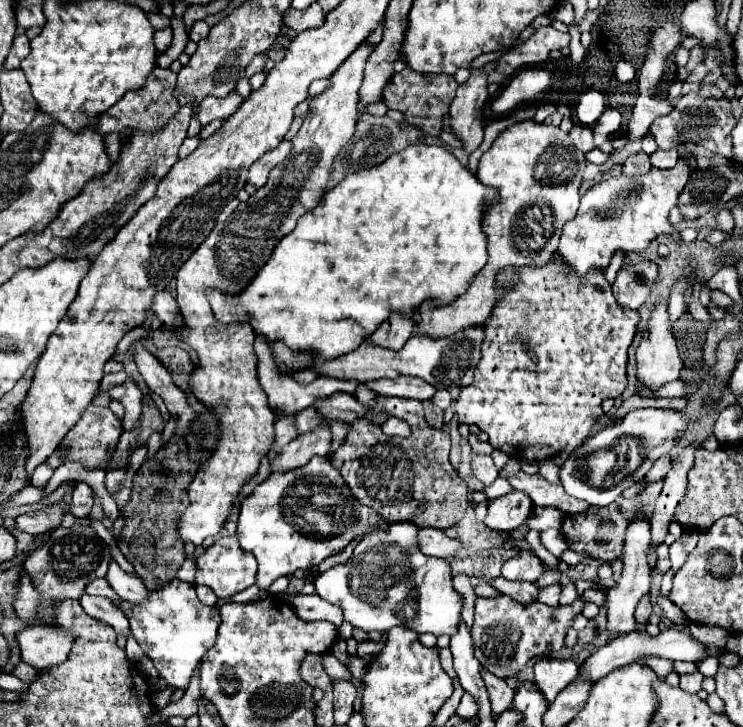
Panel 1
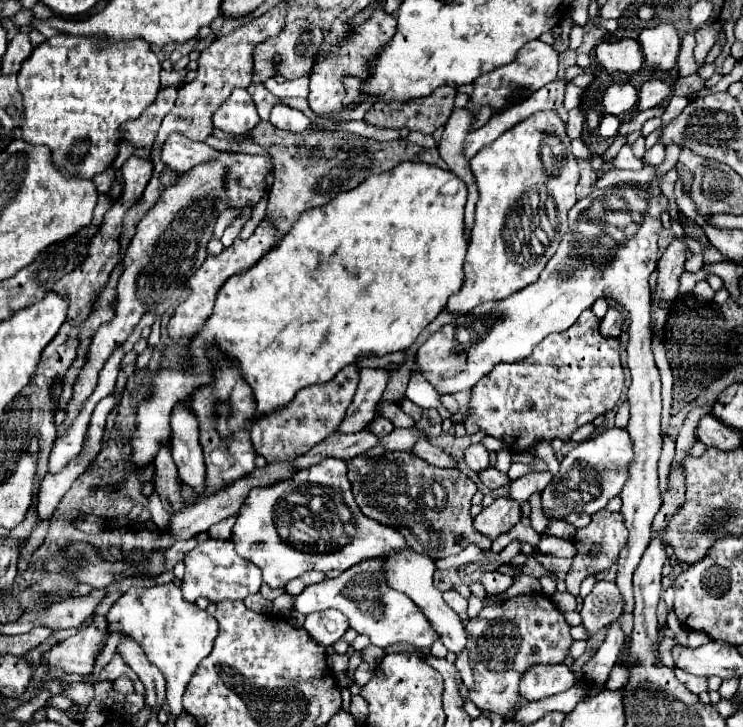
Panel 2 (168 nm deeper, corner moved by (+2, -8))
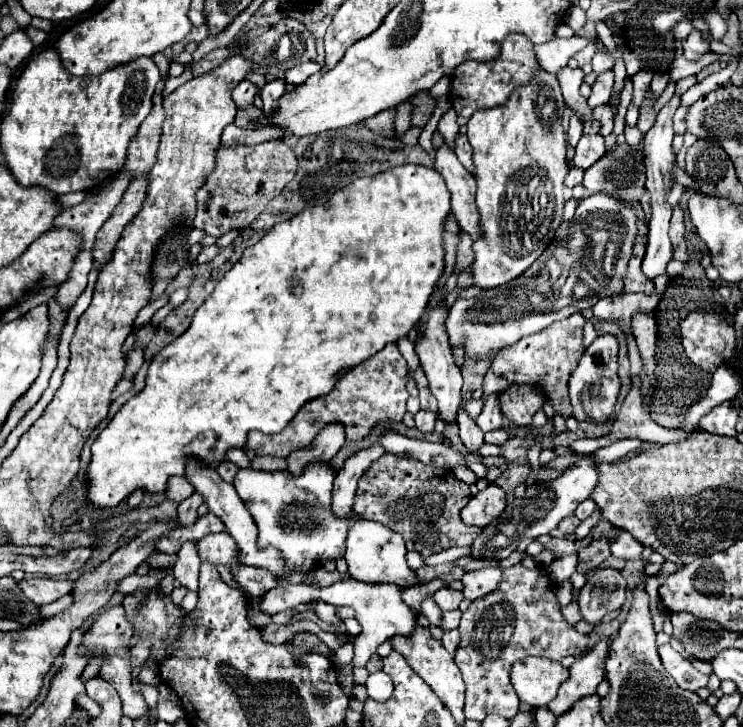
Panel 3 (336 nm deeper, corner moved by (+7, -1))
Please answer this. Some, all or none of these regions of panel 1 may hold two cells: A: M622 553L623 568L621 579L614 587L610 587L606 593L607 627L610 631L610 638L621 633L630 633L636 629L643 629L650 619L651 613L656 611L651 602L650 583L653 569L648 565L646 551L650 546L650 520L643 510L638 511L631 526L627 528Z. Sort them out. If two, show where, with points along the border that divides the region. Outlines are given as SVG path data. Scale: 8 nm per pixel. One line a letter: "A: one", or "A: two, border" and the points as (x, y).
A: two, border (647, 593), (638, 601), (634, 610), (633, 615), (637, 628)

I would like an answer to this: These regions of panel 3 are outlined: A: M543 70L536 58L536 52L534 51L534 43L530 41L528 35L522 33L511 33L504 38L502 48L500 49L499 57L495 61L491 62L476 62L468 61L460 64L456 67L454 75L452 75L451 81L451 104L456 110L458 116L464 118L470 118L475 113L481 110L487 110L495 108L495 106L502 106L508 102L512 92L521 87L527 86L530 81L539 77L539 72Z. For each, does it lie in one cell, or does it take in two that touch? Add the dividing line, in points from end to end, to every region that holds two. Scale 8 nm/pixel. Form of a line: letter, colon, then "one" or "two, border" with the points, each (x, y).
A: one

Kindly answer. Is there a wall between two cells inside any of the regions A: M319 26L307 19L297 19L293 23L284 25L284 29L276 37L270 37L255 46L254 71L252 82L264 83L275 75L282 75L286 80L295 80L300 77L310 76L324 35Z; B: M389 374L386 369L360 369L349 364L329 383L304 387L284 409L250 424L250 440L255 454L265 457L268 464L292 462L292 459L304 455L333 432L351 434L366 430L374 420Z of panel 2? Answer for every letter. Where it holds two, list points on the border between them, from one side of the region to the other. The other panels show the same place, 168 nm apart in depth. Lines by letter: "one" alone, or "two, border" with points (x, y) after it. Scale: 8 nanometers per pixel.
A: one
B: two, border (360, 369), (359, 379), (352, 400), (346, 408), (337, 430)

